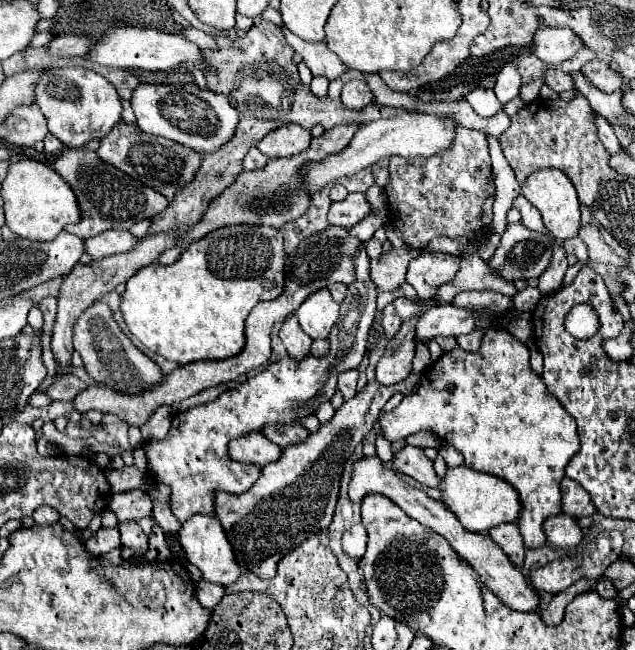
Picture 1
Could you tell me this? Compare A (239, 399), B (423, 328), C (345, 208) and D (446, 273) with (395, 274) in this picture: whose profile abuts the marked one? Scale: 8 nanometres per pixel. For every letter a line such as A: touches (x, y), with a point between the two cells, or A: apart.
A: touches (371, 276)
B: apart
C: apart
D: touches (413, 259)

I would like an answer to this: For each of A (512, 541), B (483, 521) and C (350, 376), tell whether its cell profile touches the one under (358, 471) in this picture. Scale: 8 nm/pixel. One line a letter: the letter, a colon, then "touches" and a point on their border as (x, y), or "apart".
A: touches (502, 551)
B: touches (459, 520)
C: apart

